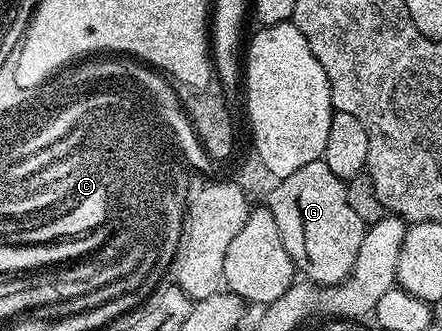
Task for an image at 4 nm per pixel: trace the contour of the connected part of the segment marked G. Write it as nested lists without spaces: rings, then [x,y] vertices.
[[[317,161],[302,165],[298,173],[290,173],[290,177],[279,180],[275,186],[272,196],[266,200],[266,206],[274,217],[274,225],[278,225],[282,245],[286,245],[286,253],[290,253],[297,272],[316,285],[341,283],[354,269],[354,261],[358,257],[358,249],[362,249],[362,237],[366,230],[362,217],[357,217],[350,206],[345,180],[334,177],[325,163]]]

